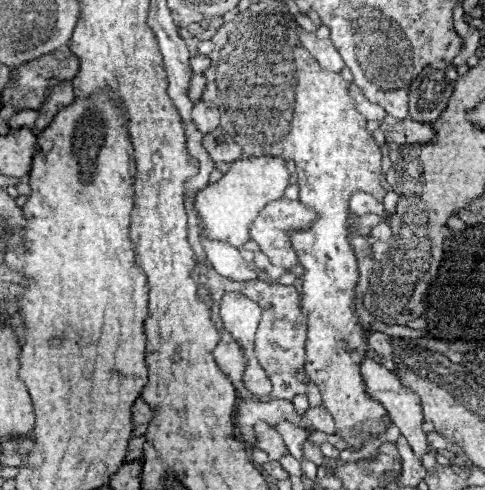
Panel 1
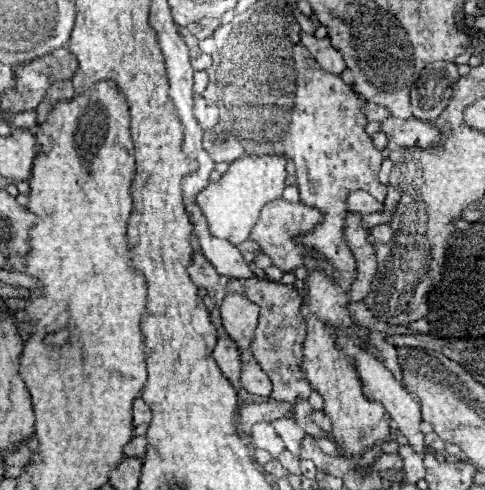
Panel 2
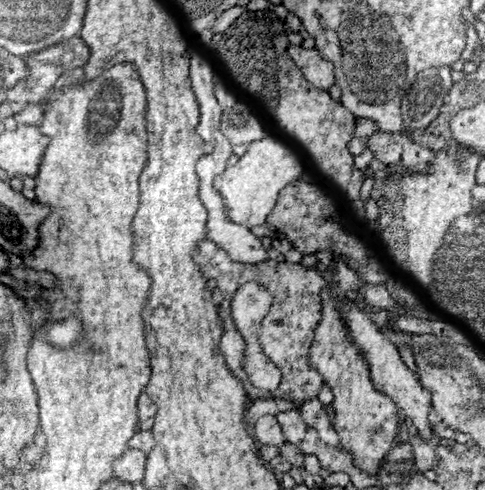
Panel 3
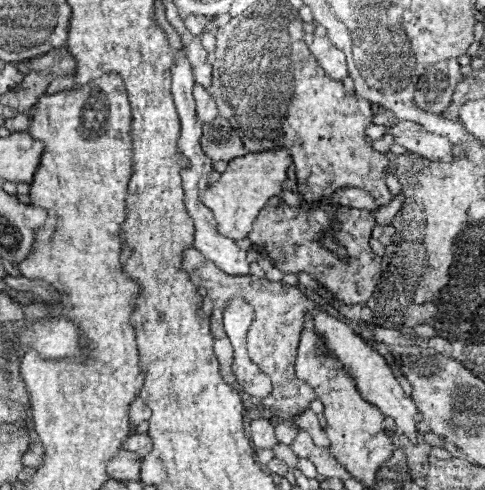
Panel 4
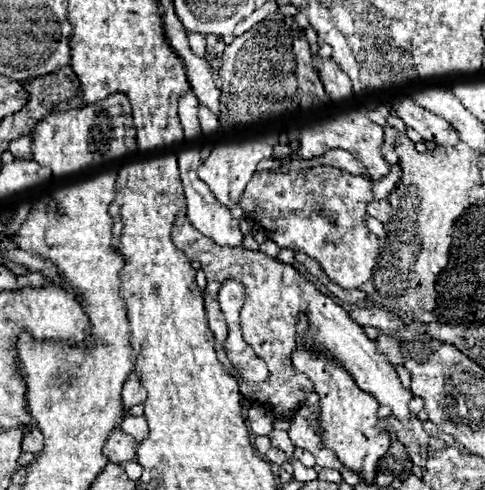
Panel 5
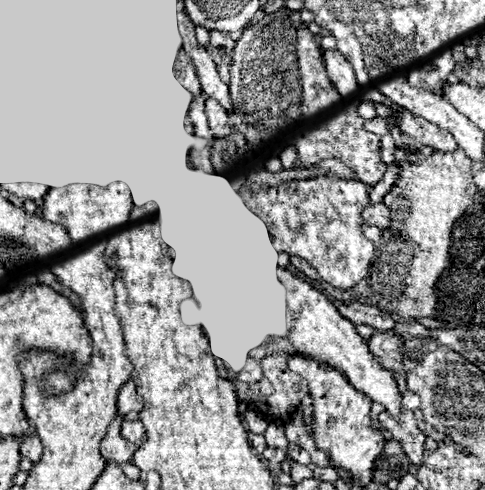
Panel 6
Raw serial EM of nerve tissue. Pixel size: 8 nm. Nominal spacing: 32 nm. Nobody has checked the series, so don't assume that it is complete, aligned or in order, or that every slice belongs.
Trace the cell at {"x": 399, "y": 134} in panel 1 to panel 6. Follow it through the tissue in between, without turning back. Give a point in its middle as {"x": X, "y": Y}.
{"x": 430, "y": 134}

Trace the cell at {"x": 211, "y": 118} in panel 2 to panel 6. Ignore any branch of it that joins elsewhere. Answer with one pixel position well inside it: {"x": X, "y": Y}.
{"x": 219, "y": 120}

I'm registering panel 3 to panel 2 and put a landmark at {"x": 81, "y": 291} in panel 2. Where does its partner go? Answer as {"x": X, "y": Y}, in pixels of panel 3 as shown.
{"x": 89, "y": 284}

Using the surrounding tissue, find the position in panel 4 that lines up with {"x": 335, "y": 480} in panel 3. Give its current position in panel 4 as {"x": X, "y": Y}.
{"x": 330, "y": 485}

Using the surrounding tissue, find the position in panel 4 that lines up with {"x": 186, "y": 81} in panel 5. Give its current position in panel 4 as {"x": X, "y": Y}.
{"x": 180, "y": 56}

